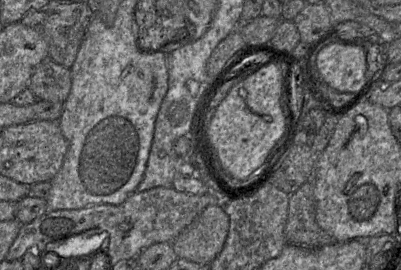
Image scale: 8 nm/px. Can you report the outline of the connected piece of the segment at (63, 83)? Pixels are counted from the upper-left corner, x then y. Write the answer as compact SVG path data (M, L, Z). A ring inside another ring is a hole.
M46 59L34 70L28 88L37 100L65 103L71 90L71 69Z

